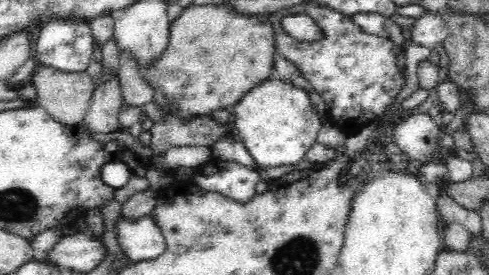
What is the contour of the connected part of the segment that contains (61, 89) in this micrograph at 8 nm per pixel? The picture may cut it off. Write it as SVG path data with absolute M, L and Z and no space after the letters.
M38 66L29 84L35 87L37 104L44 107L53 119L67 125L78 125L83 121L95 87L86 70L84 72L62 72L46 66Z

